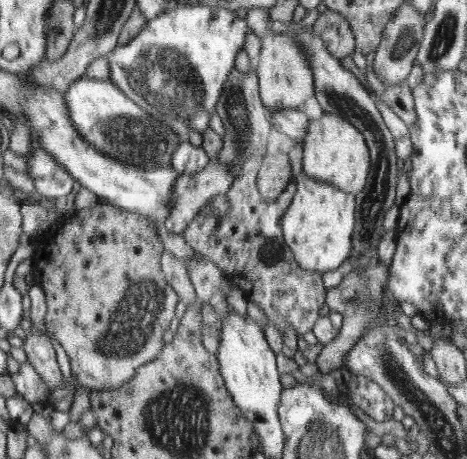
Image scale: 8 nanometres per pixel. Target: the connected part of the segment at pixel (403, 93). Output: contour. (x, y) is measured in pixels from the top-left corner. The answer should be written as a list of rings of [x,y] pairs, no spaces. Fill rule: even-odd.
[[[368,66],[364,73],[366,81],[372,92],[379,96],[392,112],[396,113],[407,127],[412,127],[417,120],[415,112],[415,103],[412,94],[412,89],[408,86],[407,80],[400,82],[400,84],[384,84],[372,70],[372,66]]]

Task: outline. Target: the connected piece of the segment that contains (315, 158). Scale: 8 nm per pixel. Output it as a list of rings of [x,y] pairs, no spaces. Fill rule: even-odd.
[[[326,114],[318,120],[310,120],[308,133],[304,135],[302,172],[320,181],[340,187],[343,191],[357,195],[366,188],[371,168],[370,147],[363,131],[350,125],[340,116]]]

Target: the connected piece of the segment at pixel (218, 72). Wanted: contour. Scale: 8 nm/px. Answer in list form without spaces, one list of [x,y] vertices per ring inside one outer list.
[[[180,6],[174,10],[170,10],[167,13],[160,13],[159,17],[156,17],[154,21],[147,22],[142,31],[140,31],[138,37],[134,38],[123,46],[117,46],[107,56],[108,66],[110,66],[110,82],[114,82],[116,86],[120,88],[132,99],[134,103],[142,106],[144,110],[148,110],[154,118],[165,120],[168,126],[180,136],[181,141],[188,139],[188,132],[197,130],[200,134],[203,134],[204,130],[208,130],[208,127],[212,126],[212,114],[216,114],[216,106],[220,103],[220,97],[222,96],[224,84],[227,84],[228,76],[231,76],[233,70],[235,70],[235,62],[238,50],[244,50],[244,35],[248,30],[246,20],[238,18],[237,12],[231,9],[224,9],[223,7],[210,7],[210,6]]]

